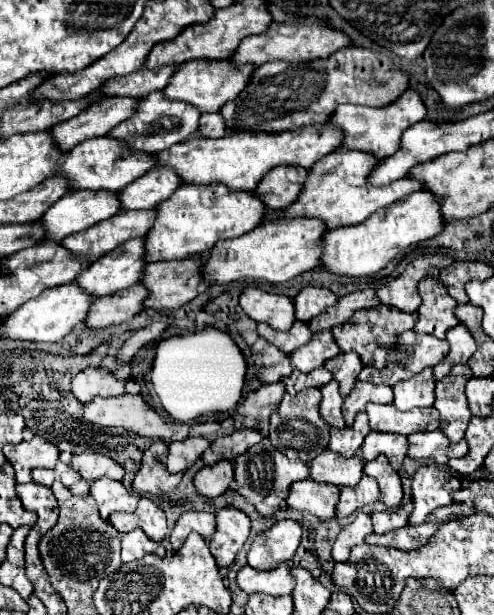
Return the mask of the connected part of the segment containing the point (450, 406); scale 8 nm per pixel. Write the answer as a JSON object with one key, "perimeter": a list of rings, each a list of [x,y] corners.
{"perimeter":[[[454,365],[442,381],[436,381],[434,407],[440,411],[440,431],[452,443],[462,441],[464,429],[472,417],[464,395],[464,385],[470,377],[472,373],[470,369],[466,371],[466,365]]]}

